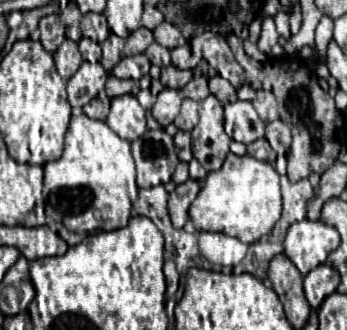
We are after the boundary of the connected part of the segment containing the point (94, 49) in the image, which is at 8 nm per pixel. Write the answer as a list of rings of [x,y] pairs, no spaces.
[[[82,38],[78,42],[79,51],[85,61],[96,63],[102,56],[102,48],[99,43],[87,38]]]

